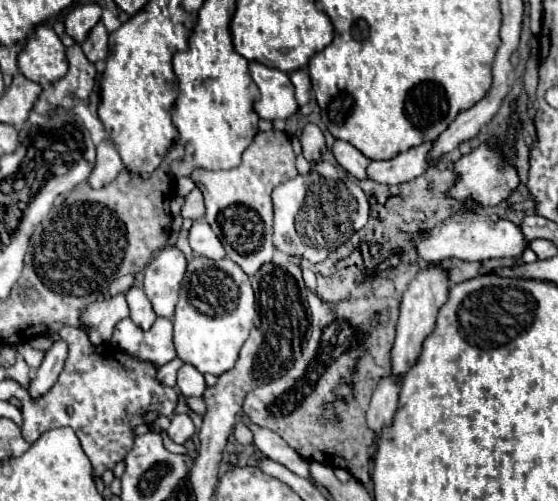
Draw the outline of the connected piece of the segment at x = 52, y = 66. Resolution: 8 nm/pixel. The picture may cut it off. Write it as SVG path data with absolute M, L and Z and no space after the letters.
M39 25L35 35L27 37L25 47L17 55L19 71L35 83L53 83L67 73L65 47L49 25Z

